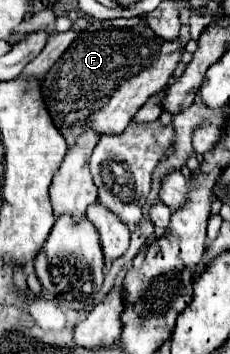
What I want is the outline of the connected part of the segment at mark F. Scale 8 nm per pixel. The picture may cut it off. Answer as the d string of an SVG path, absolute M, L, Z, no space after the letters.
M141 24L133 28L103 28L95 32L81 32L41 82L41 96L45 100L55 128L61 130L69 146L87 130L95 130L99 136L123 132L129 126L133 114L153 94L157 94L169 84L169 78L177 62L181 60L181 52L183 50L179 40L167 42L155 36L155 32L151 32L149 26Z

